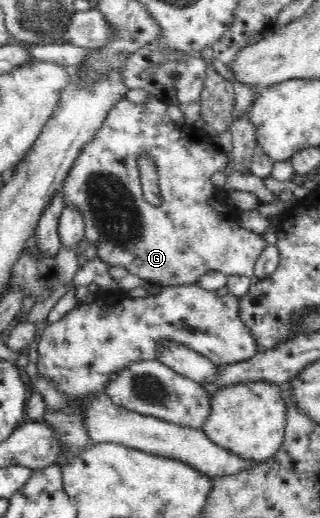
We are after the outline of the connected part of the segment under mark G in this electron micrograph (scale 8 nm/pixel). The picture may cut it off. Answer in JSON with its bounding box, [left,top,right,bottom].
[62,96,268,287]

